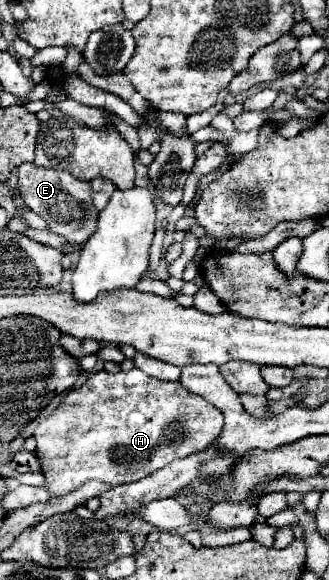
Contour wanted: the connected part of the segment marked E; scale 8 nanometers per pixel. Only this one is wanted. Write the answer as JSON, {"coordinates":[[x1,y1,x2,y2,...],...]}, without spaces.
{"coordinates":[[24,162,18,168,18,188,24,196,26,206,32,212,40,214,50,224,50,230,64,236,70,244,84,244,90,238,90,234,96,230,98,210,92,204,88,182,82,182,68,172,38,168,30,162]]}

